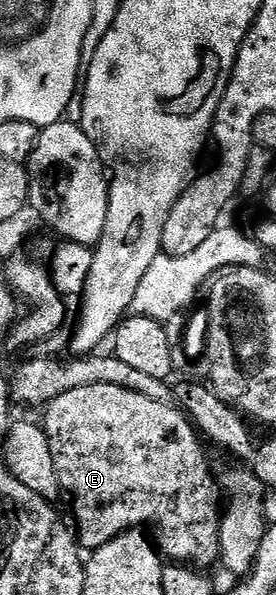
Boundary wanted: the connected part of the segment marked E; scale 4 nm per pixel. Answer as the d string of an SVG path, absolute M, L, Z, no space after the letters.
M83 385L83 389L71 389L71 393L63 393L63 397L55 397L55 401L51 401L44 408L43 426L51 445L52 456L55 457L55 469L59 473L62 492L74 499L73 515L77 518L75 527L79 532L79 542L86 552L92 553L99 550L125 531L148 528L147 525L150 523L151 526L157 527L158 533L161 534L159 547L166 560L176 561L181 565L196 565L201 569L209 569L213 562L216 564L220 560L220 529L223 516L221 499L223 499L223 492L215 475L213 477L212 473L209 472L209 455L205 452L204 445L201 444L203 439L193 420L185 414L184 410L178 409L176 406L173 408L173 406L172 402L151 401L151 397L143 397L143 393L138 391L119 389L119 385Z

